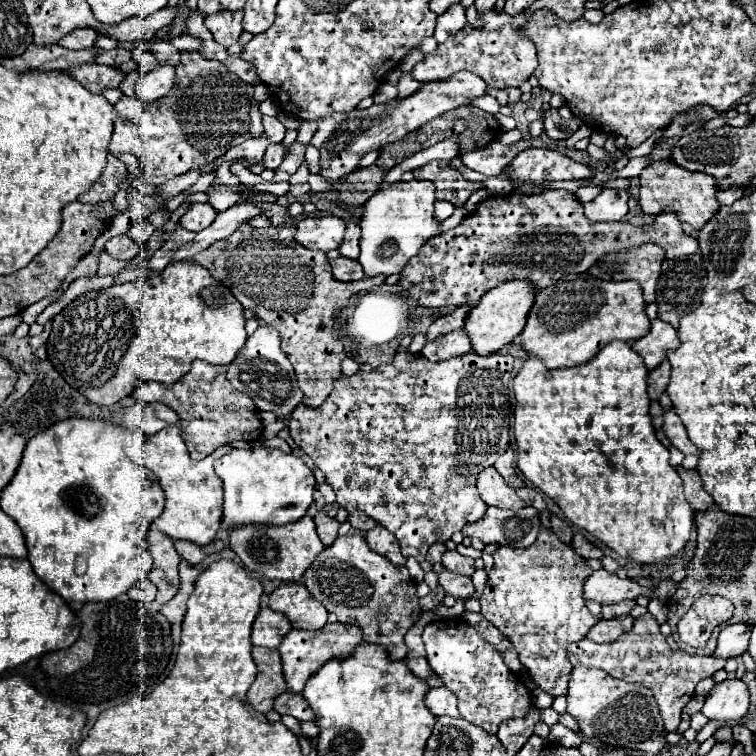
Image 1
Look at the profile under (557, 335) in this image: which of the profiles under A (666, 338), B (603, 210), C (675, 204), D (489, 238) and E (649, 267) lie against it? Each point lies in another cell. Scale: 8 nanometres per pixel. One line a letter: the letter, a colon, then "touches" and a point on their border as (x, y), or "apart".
A: touches (646, 334)
B: apart
C: apart
D: touches (563, 276)
E: touches (621, 281)

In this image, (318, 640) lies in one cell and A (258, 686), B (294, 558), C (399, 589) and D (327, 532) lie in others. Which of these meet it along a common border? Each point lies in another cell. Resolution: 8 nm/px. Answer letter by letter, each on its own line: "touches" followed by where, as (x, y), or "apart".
A: touches (282, 670)
B: apart
C: touches (354, 625)
D: apart

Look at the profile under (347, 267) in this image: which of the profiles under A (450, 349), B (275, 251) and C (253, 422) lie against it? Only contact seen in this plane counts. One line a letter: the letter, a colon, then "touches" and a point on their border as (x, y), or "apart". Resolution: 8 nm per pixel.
A: apart
B: touches (342, 280)
C: apart

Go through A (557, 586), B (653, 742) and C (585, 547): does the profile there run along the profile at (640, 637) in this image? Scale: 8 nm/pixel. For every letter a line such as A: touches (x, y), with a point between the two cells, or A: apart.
A: touches (566, 648)
B: touches (630, 682)
C: apart

